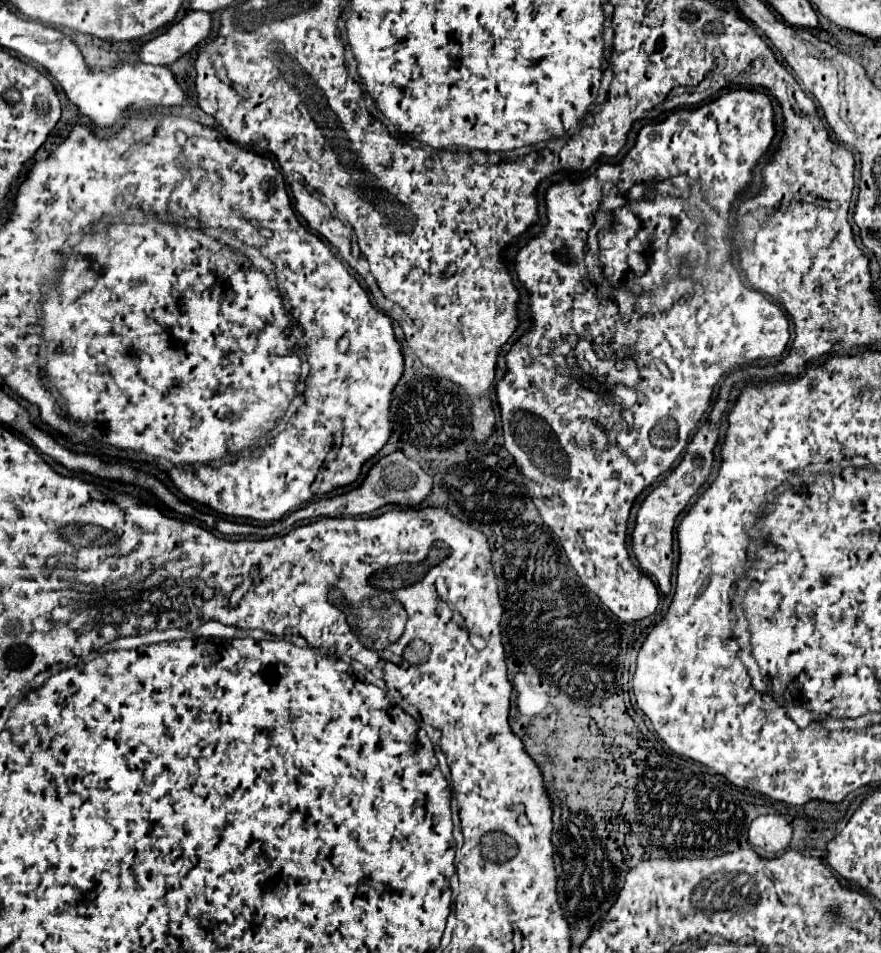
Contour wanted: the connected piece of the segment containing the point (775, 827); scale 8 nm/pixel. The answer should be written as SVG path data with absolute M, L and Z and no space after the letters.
M761 815L750 826L750 844L762 854L781 852L788 847L792 838L792 828L781 815Z

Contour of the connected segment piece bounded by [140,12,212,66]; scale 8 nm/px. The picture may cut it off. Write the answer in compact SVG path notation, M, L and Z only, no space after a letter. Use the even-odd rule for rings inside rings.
M188 12L180 22L174 22L164 34L146 42L140 58L146 64L170 66L184 54L192 52L212 32L212 16L208 12Z

